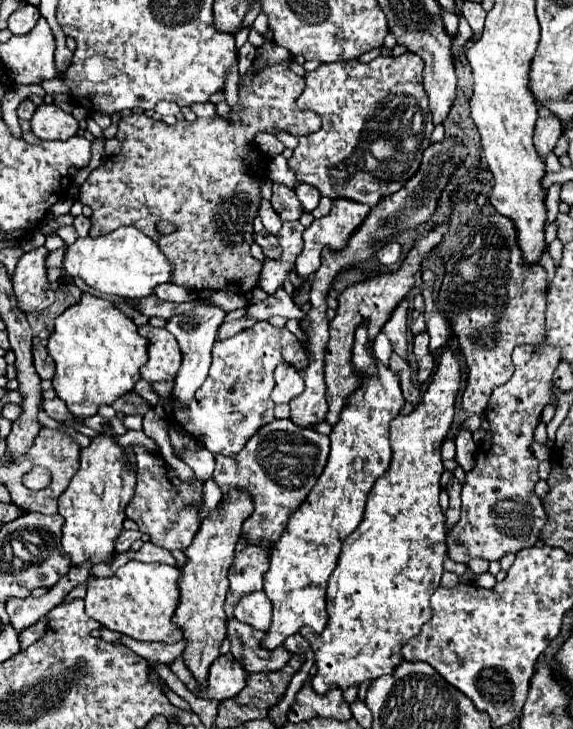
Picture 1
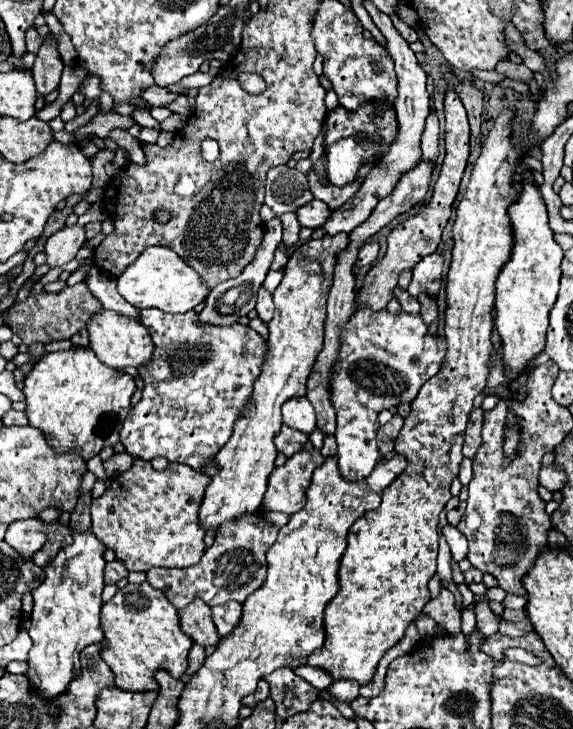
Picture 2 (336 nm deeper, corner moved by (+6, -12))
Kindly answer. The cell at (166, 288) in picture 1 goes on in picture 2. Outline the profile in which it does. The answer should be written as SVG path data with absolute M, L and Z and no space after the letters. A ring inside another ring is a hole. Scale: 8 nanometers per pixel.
M150 308L150 310L142 310L142 324L148 328L150 336L152 336L152 342L154 342L154 360L150 366L146 368L138 368L142 380L144 380L144 390L142 390L142 400L130 408L130 416L124 420L124 426L122 426L122 432L120 432L120 442L124 444L126 452L130 456L138 456L138 458L144 458L144 460L152 460L156 456L164 456L168 462L182 462L182 464L188 464L192 466L194 470L204 470L206 462L212 462L216 458L216 454L220 452L220 448L230 440L232 436L232 428L234 428L234 422L242 416L242 412L248 408L250 404L250 398L252 398L252 392L254 392L254 382L258 380L258 376L262 374L262 364L264 364L264 354L268 352L268 340L264 340L256 330L252 330L250 326L242 326L242 324L232 324L232 326L200 326L198 320L196 320L196 312L190 310L190 312L184 312L184 314L166 314L158 308Z

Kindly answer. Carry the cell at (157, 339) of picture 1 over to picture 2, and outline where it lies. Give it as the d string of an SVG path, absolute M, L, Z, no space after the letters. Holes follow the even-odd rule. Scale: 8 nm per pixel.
M102 310L100 314L96 314L90 324L86 326L90 332L90 348L96 352L96 356L112 366L112 368L140 368L140 366L148 366L152 362L152 354L154 354L154 344L150 340L150 334L146 332L146 328L140 322L134 320L126 320L126 316L118 316L116 312L110 310Z

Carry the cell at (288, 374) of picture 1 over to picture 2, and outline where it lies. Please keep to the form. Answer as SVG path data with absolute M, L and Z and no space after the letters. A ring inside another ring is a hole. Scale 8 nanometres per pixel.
M306 396L290 398L288 402L284 402L282 404L282 416L284 416L284 424L294 428L294 430L310 434L316 428L314 406L310 404L310 400Z

